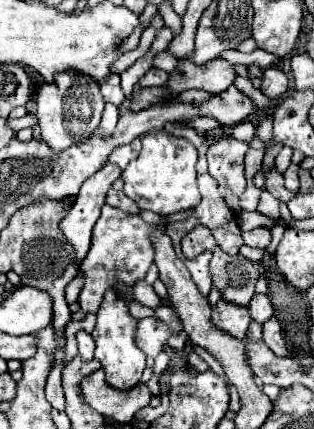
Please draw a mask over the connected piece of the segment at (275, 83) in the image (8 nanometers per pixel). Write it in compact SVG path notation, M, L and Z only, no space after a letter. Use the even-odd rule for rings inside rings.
M267 67L263 71L263 79L261 79L261 91L271 97L271 99L277 99L281 97L285 91L289 89L289 77L277 69L277 67Z

